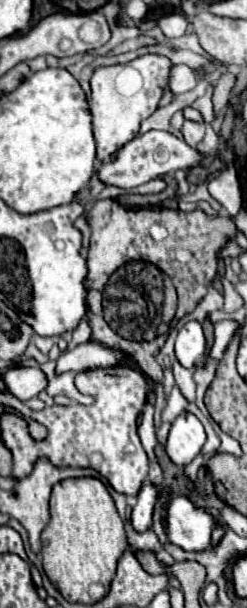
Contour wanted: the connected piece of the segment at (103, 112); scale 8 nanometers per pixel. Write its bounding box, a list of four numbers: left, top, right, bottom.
[91,54,171,162]

